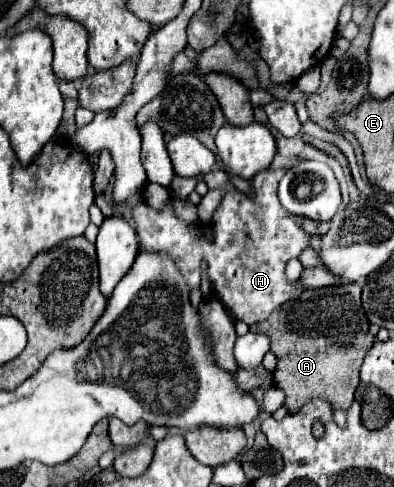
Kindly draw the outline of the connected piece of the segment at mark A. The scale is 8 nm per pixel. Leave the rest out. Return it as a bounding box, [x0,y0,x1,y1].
[250,284,374,414]

